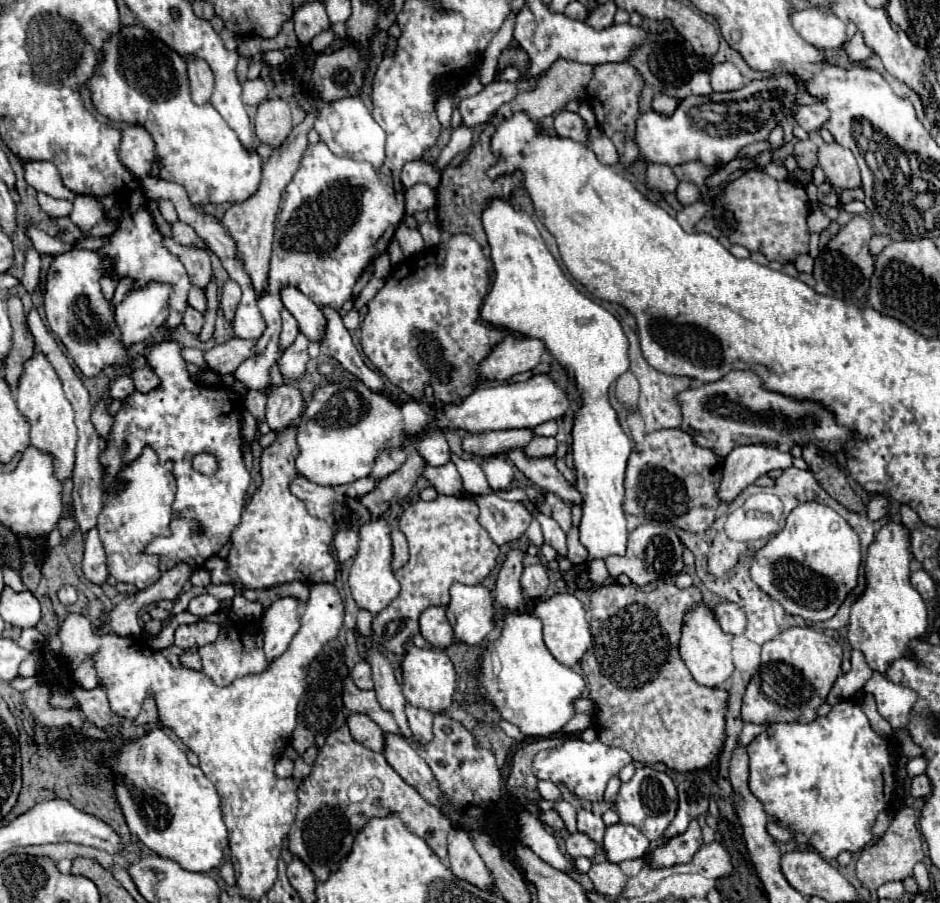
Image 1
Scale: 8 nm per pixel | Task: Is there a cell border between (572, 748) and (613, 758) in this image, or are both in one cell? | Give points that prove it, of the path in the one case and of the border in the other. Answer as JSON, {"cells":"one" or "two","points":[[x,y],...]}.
{"cells":"one","points":[[591,767]]}

